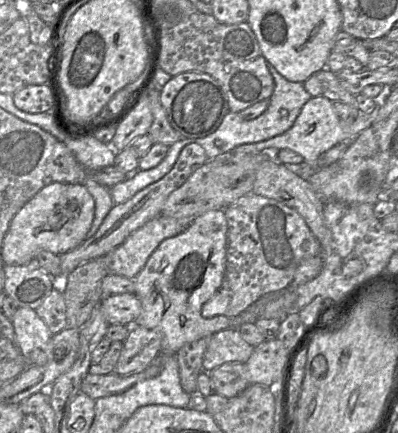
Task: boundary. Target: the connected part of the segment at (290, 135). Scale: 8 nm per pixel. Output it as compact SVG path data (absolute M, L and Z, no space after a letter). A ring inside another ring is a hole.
M323 95L311 97L302 107L293 126L278 136L273 138L249 144L242 144L231 151L232 155L257 154L263 149L277 148L279 150L288 148L300 154L304 161L312 167L318 166L320 155L342 141L352 141L359 133L368 128L377 118L382 106L382 99L376 100L375 107L365 113L358 113L358 116L352 123L341 121L333 108L333 102Z

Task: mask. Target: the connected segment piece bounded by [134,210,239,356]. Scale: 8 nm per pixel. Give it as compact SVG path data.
M210 210L194 218L192 224L182 233L165 239L151 254L143 269L134 278L135 292L142 305L142 311L135 324L155 330L161 335L161 356L177 354L186 344L201 338L239 326L239 316L224 315L204 318L203 305L213 297L220 288L226 270L227 219L224 210Z

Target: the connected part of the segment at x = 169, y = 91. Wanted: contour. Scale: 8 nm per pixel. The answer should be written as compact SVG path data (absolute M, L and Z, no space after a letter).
M203 72L173 76L160 91L160 101L171 126L185 138L203 138L216 131L230 112L227 95L218 80Z

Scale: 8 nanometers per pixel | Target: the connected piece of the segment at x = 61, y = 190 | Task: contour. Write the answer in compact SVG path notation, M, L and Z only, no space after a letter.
M53 182L43 187L13 217L1 247L3 263L26 265L43 250L55 255L73 250L86 239L94 211L94 199L83 184Z

